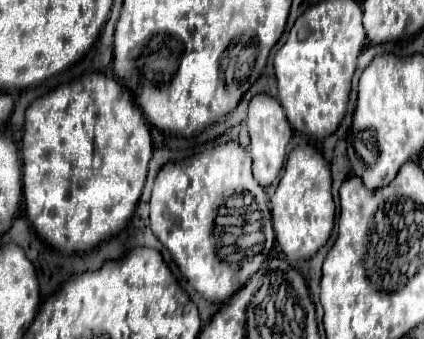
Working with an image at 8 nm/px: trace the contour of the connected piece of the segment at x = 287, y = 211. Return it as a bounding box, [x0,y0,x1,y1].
[271,145,335,261]

